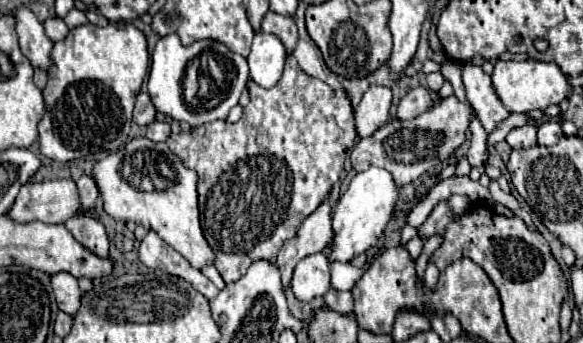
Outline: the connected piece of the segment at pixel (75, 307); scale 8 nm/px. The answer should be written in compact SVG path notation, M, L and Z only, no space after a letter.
M59 272L59 274L51 276L51 286L53 286L55 298L57 298L59 310L63 310L71 318L75 318L81 308L81 294L83 294L77 284L77 278L73 278L71 274Z

